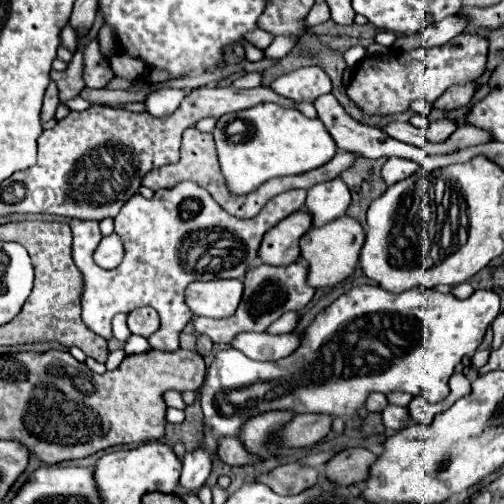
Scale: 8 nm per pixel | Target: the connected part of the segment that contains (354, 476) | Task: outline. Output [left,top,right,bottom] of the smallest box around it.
[324,449,376,485]

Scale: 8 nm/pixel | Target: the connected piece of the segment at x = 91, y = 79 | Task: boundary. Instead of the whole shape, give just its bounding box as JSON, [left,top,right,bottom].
[82,37,114,89]

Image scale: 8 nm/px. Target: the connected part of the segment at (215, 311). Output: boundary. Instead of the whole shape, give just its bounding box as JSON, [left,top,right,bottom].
[186,279,242,317]

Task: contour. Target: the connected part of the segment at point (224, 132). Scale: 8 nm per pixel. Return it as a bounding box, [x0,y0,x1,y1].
[214,103,336,193]

